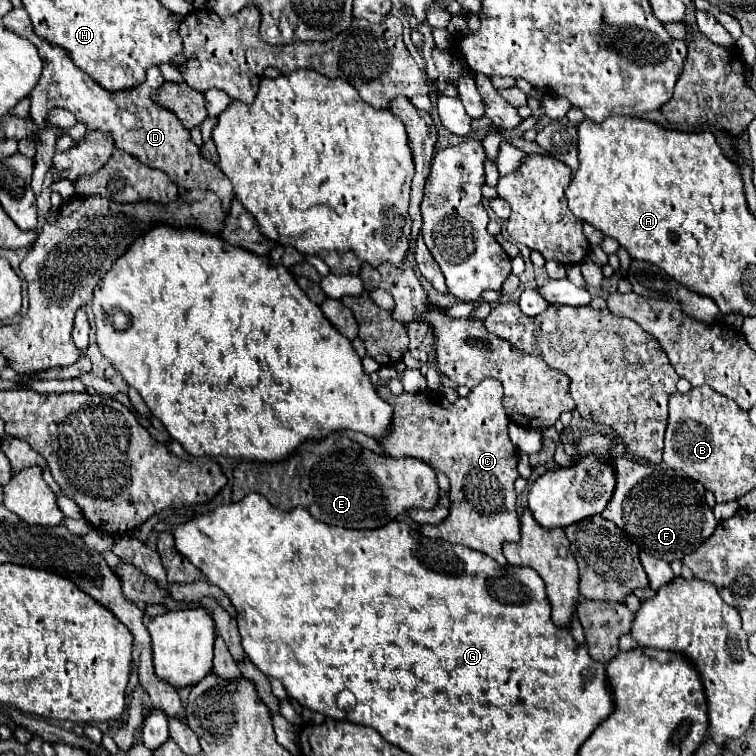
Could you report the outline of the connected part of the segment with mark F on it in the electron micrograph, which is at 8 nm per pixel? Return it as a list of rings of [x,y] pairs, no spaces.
[[[617,456],[611,462],[617,472],[617,490],[601,516],[615,522],[639,546],[639,550],[655,558],[661,558],[665,562],[683,560],[685,554],[699,548],[715,532],[715,516],[705,502],[703,484],[687,478],[685,474],[679,474],[679,470],[673,470],[661,464],[639,464],[639,462],[627,460],[625,456]]]

